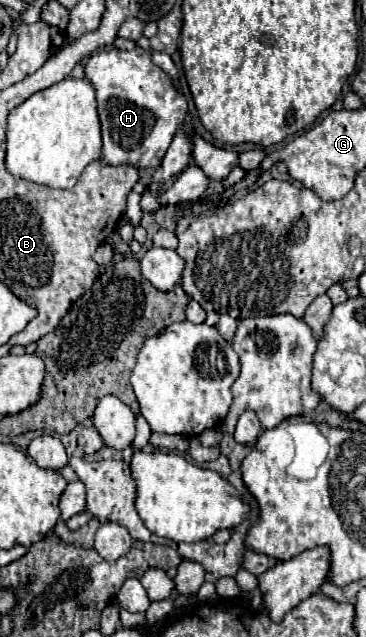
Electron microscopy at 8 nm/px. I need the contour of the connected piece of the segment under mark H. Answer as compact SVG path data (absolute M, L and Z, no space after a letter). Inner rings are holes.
M136 46L134 50L110 48L92 52L84 66L84 78L88 78L88 82L96 90L98 116L102 126L102 160L110 166L128 164L138 170L158 166L172 142L178 124L182 124L188 114L188 98L184 94L180 96L172 78L160 66L156 66L150 60L150 52L140 46Z

